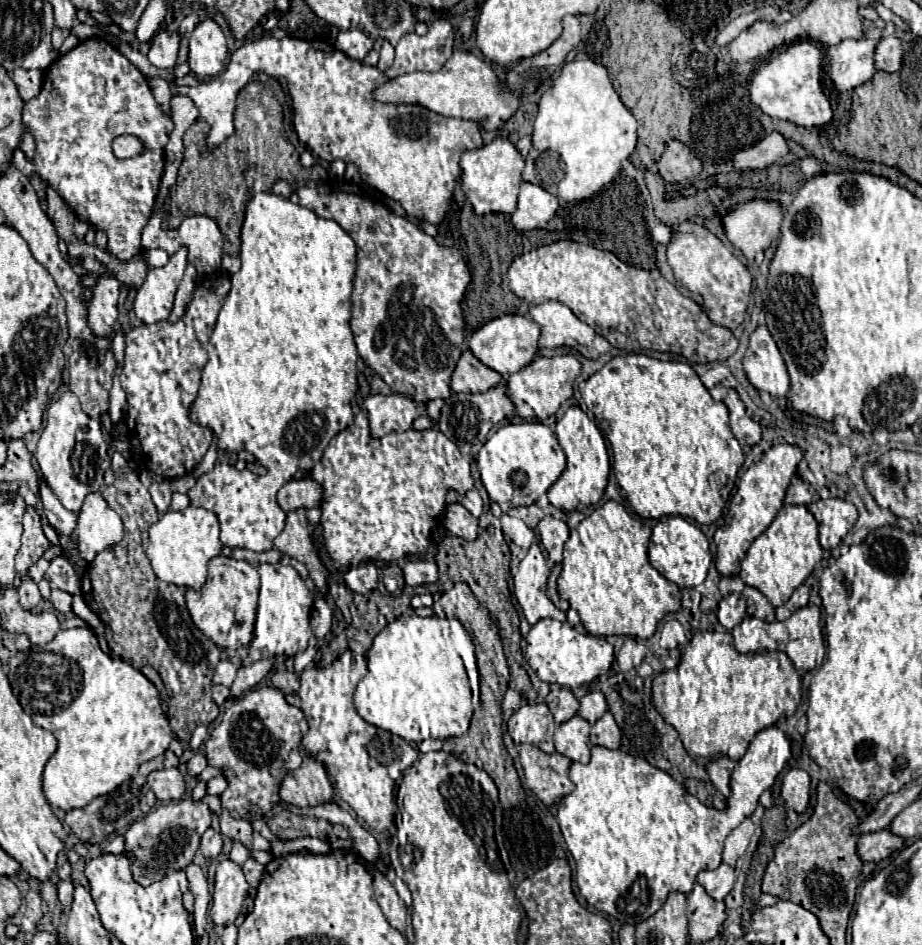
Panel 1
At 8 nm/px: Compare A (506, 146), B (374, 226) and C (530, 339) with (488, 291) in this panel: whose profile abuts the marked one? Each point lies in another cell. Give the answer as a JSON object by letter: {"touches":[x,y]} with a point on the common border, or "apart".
{"A":{"touches":[485,213]},"B":{"touches":[466,287]},"C":{"touches":[496,318]}}

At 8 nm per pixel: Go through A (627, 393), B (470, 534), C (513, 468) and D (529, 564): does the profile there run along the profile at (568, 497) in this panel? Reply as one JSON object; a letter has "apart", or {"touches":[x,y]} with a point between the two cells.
{"A":{"touches":[608,448]},"B":"apart","C":{"touches":[565,458]},"D":"apart"}

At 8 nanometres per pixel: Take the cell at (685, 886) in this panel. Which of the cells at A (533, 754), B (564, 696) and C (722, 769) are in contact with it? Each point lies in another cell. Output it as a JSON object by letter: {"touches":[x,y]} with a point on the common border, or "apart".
{"A":{"touches":[571,781]},"B":"apart","C":{"touches":[730,780]}}

